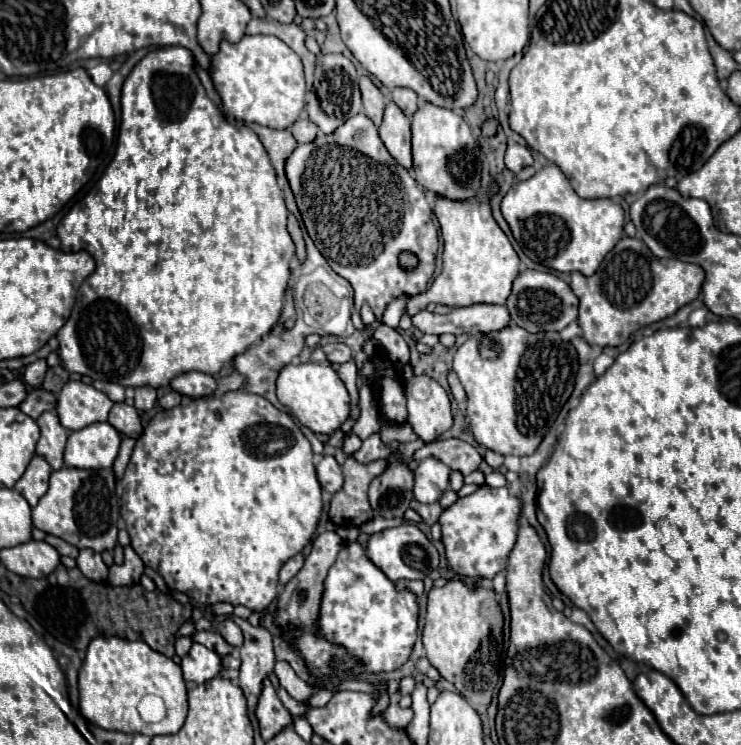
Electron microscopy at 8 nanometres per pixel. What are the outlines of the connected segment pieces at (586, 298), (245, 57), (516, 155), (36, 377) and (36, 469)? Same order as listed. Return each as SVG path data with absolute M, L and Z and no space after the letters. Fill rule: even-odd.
M623 237L603 259L595 275L585 277L581 273L571 273L571 289L579 297L579 327L583 331L583 339L593 347L615 347L621 345L633 331L639 327L651 325L673 315L683 305L691 303L703 285L705 271L699 265L683 263L679 259L655 259L649 247L635 237Z
M245 35L239 43L221 43L221 49L217 55L213 55L211 65L211 79L215 83L215 89L219 91L223 99L225 113L233 117L235 121L243 123L259 123L271 129L287 129L293 125L293 121L299 119L303 107L305 107L305 77L303 77L303 63L301 57L285 45L279 37L273 35Z
M509 143L507 155L505 155L505 165L513 173L519 173L523 167L533 165L533 155L531 155L529 147L523 147L523 145L517 145L517 143Z
M37 359L35 363L27 365L27 369L25 369L25 383L31 385L31 387L41 387L45 371L47 371L47 361L45 359Z
M33 457L23 477L15 483L15 489L27 499L31 507L35 507L39 497L43 497L49 487L49 475L51 475L49 463L43 457Z

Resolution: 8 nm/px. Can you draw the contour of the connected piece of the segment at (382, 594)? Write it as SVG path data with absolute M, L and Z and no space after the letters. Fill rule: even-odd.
M345 543L325 579L321 617L317 621L319 635L331 643L343 645L351 655L365 661L363 667L355 669L357 673L385 673L409 659L417 641L417 621L417 595L409 589L397 591L395 583L371 563L361 543Z

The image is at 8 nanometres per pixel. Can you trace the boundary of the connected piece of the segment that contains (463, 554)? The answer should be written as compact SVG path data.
M479 487L473 495L457 499L449 509L441 513L443 545L449 567L459 577L483 577L493 579L495 573L505 571L509 553L517 539L521 515L521 499L509 493L509 487Z

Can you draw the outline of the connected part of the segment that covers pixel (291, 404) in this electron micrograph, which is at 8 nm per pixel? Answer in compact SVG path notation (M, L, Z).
M299 363L281 369L277 379L277 399L281 405L297 417L313 433L333 433L337 431L351 413L351 397L331 365L321 363Z

